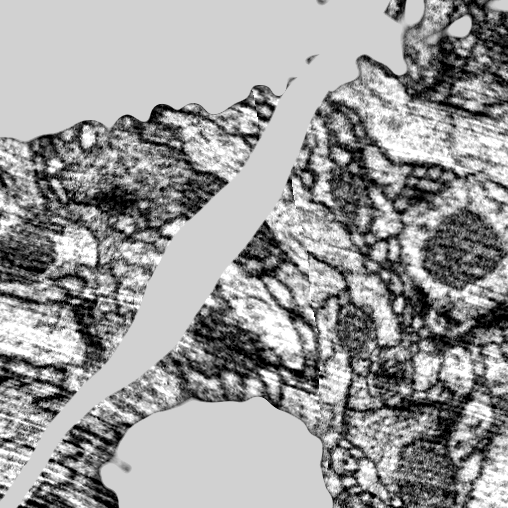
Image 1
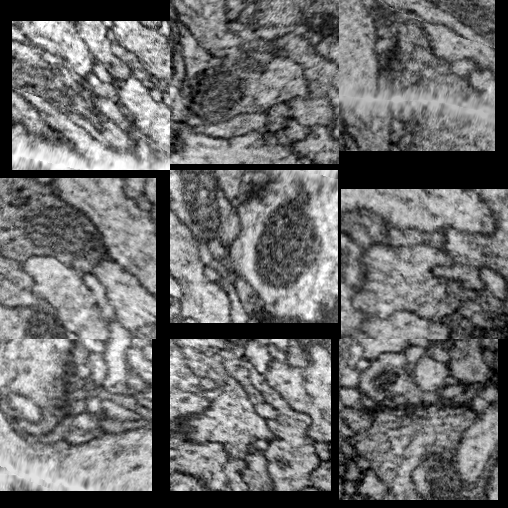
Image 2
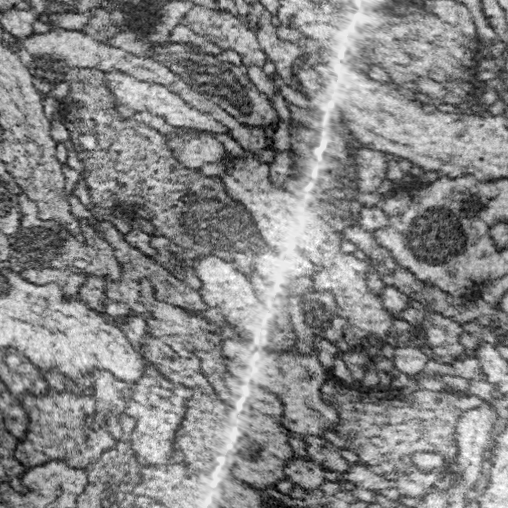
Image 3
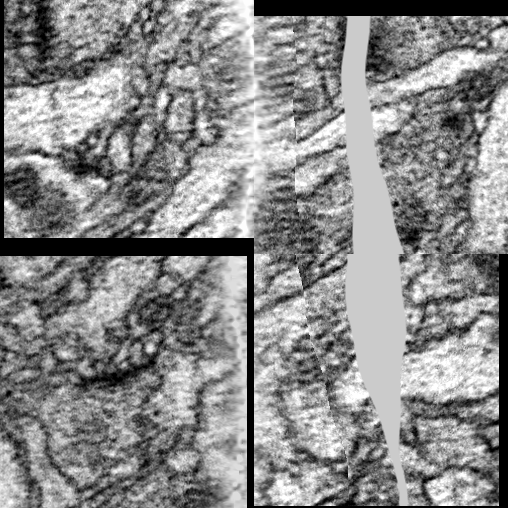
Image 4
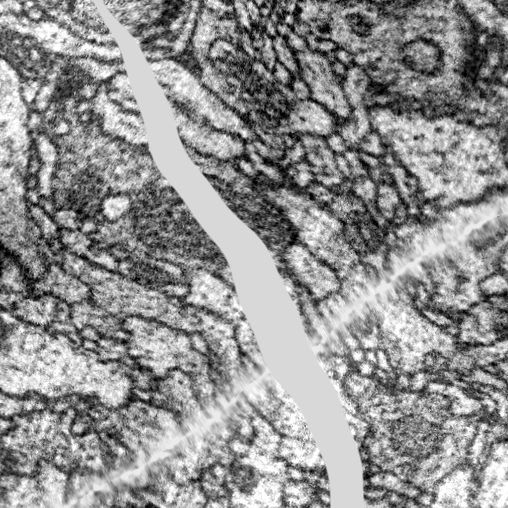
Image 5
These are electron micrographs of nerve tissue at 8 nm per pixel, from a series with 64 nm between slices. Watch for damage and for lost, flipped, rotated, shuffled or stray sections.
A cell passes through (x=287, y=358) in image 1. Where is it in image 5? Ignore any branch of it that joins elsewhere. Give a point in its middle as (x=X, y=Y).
(x=207, y=291)

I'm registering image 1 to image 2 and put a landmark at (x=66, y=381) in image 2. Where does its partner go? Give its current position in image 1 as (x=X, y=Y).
(x=449, y=46)

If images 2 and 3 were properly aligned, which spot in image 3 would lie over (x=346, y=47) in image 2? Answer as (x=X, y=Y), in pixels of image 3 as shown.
(x=8, y=97)

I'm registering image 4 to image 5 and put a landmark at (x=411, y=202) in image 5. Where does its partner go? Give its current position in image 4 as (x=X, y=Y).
(x=91, y=154)

